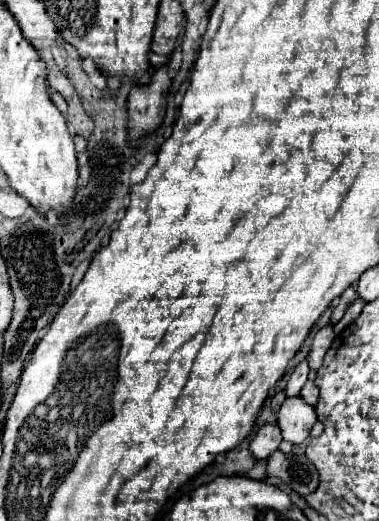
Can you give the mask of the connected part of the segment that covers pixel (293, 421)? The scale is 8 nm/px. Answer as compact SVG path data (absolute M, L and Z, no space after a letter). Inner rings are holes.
M300 396L286 398L276 414L276 420L284 440L292 444L302 444L310 436L312 426L318 422L314 406L306 404Z

